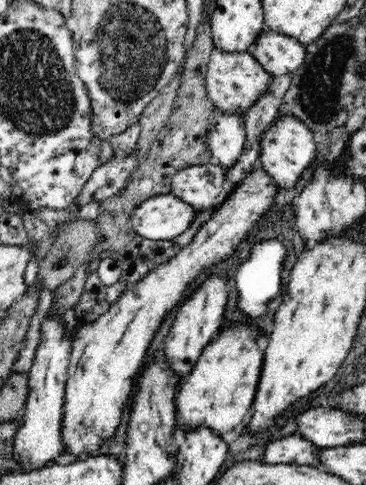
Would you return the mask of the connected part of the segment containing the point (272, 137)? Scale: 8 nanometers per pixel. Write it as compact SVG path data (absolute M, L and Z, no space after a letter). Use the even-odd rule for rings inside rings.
M287 114L275 121L263 134L259 164L274 179L279 188L294 188L303 172L311 167L317 154L321 153L319 145L313 140L313 134L301 118L287 116Z

